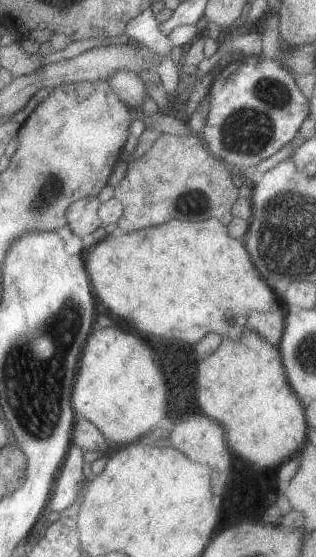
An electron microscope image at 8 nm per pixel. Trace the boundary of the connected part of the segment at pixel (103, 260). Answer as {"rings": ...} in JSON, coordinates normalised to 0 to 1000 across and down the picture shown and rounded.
{"rings":[[[684,391],[627,400],[538,397],[405,422],[377,415],[291,442],[269,460],[313,537],[367,569],[462,601],[570,609],[608,618],[627,616],[658,594],[677,594],[759,610],[791,558],[845,560],[880,539],[873,522],[823,497],[823,490],[810,490],[772,436],[728,425],[715,408]]]}

